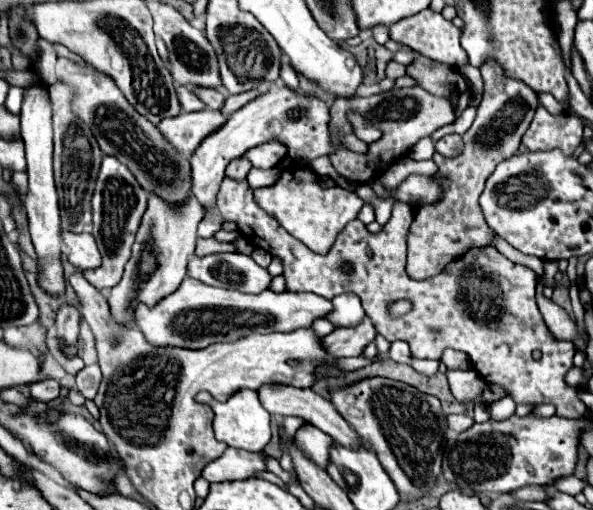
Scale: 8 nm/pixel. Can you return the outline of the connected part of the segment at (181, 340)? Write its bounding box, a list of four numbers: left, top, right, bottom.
[132,279,332,349]

